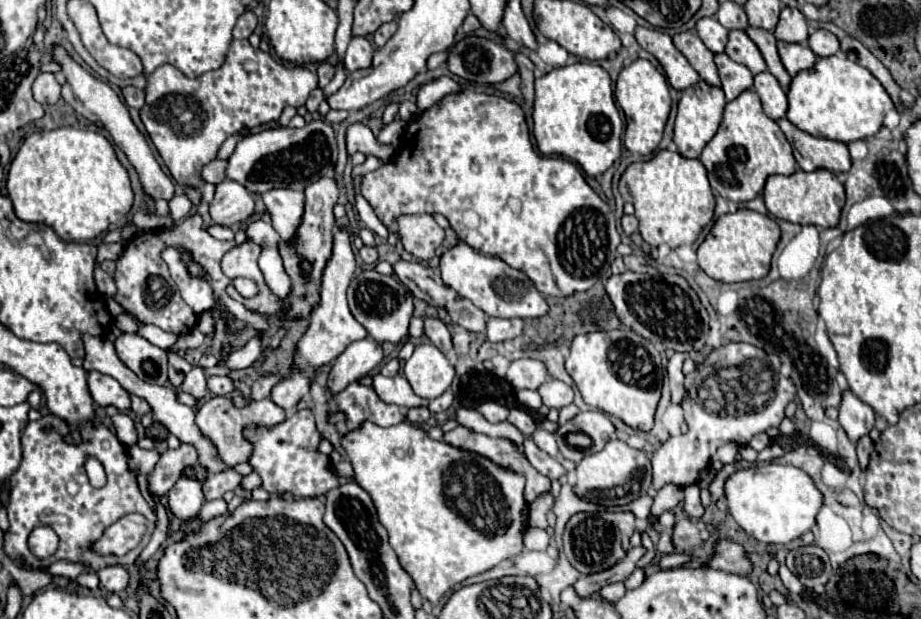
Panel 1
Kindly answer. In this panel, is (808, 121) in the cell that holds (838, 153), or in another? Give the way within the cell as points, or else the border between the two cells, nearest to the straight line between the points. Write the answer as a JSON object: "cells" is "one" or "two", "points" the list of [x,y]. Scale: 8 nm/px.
{"cells":"two","points":[[786,118],[793,125],[801,129],[801,131],[805,131],[805,133],[809,133],[813,137],[832,139],[833,141],[847,144]]}

